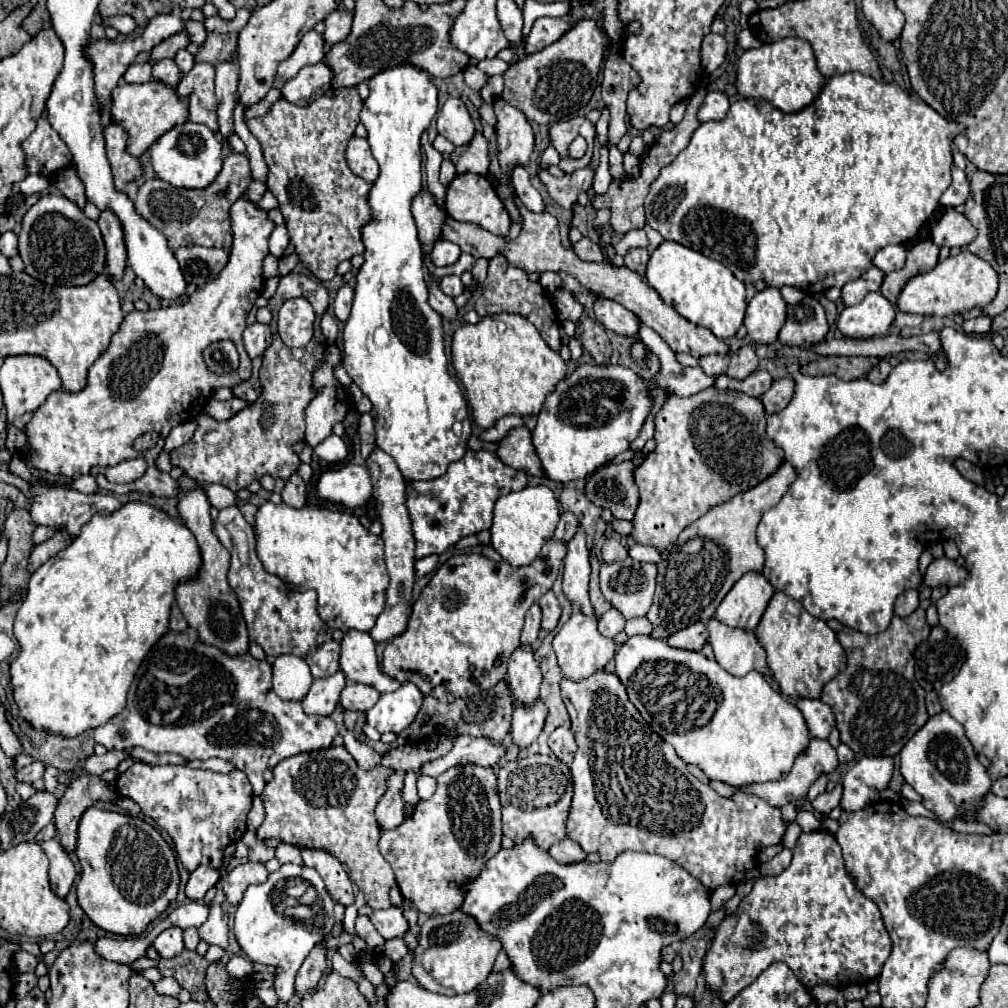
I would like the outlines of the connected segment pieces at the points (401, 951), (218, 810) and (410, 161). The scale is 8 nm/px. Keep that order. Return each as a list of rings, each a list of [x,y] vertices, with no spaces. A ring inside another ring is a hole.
[[[394,938],[385,943],[384,956],[390,958],[392,962],[400,962],[408,953],[408,948],[402,938]]]
[[[134,762],[124,774],[118,776],[116,790],[120,796],[138,802],[142,806],[142,814],[152,818],[160,828],[170,834],[176,846],[176,854],[188,872],[196,870],[200,864],[210,868],[222,866],[224,848],[244,836],[246,816],[252,806],[252,786],[240,770],[232,770],[230,774],[216,774],[212,770],[192,770],[188,766],[150,766],[146,762]]]
[[[410,64],[404,66],[396,66],[390,70],[384,70],[380,74],[376,74],[370,82],[370,96],[364,102],[364,108],[360,112],[360,122],[366,126],[368,130],[368,142],[370,142],[370,150],[380,166],[380,176],[376,178],[376,182],[372,184],[370,192],[368,192],[368,208],[372,212],[370,222],[366,222],[360,228],[362,234],[362,242],[364,242],[364,264],[360,266],[358,274],[356,274],[356,288],[354,288],[354,304],[352,304],[352,314],[344,326],[344,348],[342,348],[342,364],[346,368],[346,372],[350,374],[350,378],[354,380],[354,384],[370,398],[372,402],[372,416],[376,422],[376,446],[380,450],[384,450],[386,454],[390,454],[394,458],[394,462],[398,464],[404,480],[434,480],[438,476],[442,476],[448,468],[450,462],[456,462],[464,456],[464,452],[468,450],[468,438],[470,438],[470,420],[468,420],[468,404],[464,402],[464,396],[456,384],[456,380],[450,376],[448,372],[448,360],[446,360],[445,352],[445,336],[443,329],[443,318],[436,316],[436,312],[432,312],[430,304],[428,304],[428,286],[424,280],[424,270],[422,270],[422,250],[420,250],[420,242],[418,242],[418,234],[416,234],[416,224],[410,212],[410,204],[412,200],[420,194],[422,190],[422,152],[420,152],[420,136],[424,130],[428,130],[430,120],[434,118],[434,114],[438,112],[438,90],[432,84],[428,72],[424,70],[416,70]],[[454,422],[462,422],[464,426],[464,434],[458,438],[452,432],[452,424]]]

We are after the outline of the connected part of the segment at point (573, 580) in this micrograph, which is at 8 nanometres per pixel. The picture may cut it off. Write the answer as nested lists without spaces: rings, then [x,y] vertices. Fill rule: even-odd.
[[[578,528],[576,536],[568,542],[568,554],[564,558],[564,594],[572,606],[576,606],[582,614],[596,618],[596,612],[588,598],[588,580],[590,580],[590,562],[586,550],[584,530]]]

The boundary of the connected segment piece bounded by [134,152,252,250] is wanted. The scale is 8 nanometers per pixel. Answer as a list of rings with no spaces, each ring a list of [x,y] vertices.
[[[228,154],[224,158],[224,166],[216,180],[202,190],[186,190],[174,188],[168,182],[154,178],[144,182],[138,188],[138,196],[134,200],[136,212],[158,228],[168,238],[168,246],[178,250],[182,246],[212,246],[212,248],[232,248],[232,226],[230,226],[230,206],[246,194],[252,182],[252,172],[248,158],[244,154]]]

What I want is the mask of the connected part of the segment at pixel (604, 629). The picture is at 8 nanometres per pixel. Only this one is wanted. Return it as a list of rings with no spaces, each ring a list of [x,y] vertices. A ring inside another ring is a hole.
[[[612,608],[604,616],[600,616],[600,620],[598,620],[598,632],[602,636],[606,636],[606,638],[614,638],[618,632],[624,630],[624,624],[626,624],[624,616],[618,610]]]

